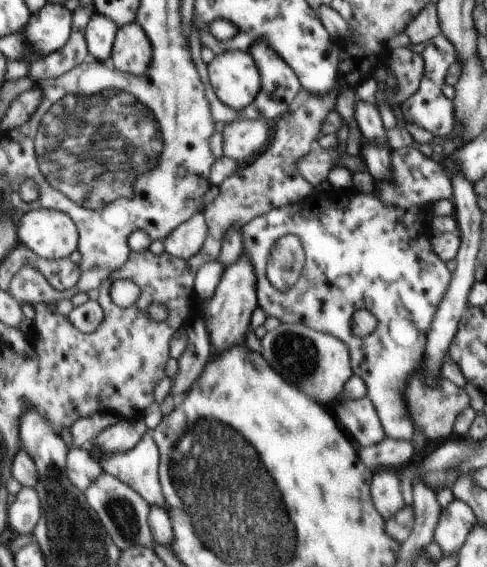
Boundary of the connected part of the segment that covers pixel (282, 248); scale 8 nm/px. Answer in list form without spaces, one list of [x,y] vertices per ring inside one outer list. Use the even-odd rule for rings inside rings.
[[[294,234],[282,236],[274,243],[267,262],[267,280],[279,292],[296,284],[305,265],[305,252]]]

